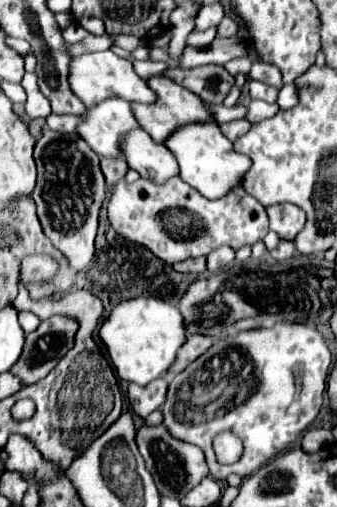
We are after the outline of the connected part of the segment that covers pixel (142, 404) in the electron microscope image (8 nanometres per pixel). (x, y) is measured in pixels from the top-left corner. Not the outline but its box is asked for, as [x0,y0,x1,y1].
[129,379,167,419]

